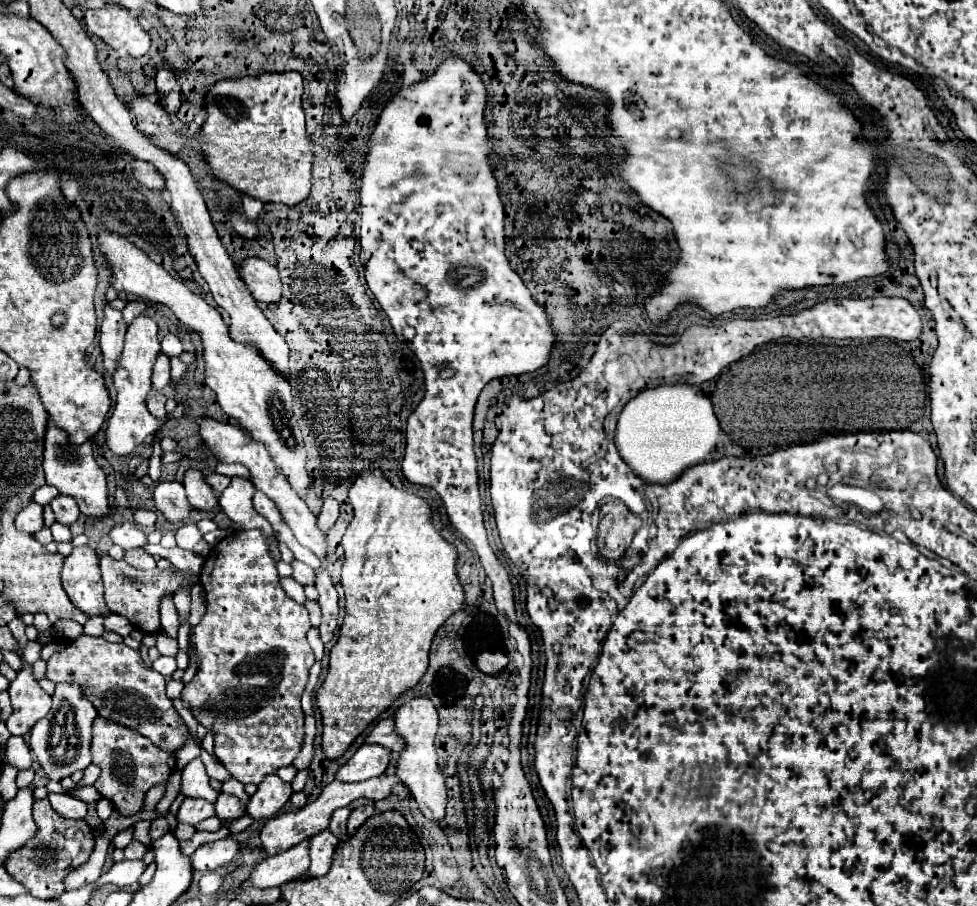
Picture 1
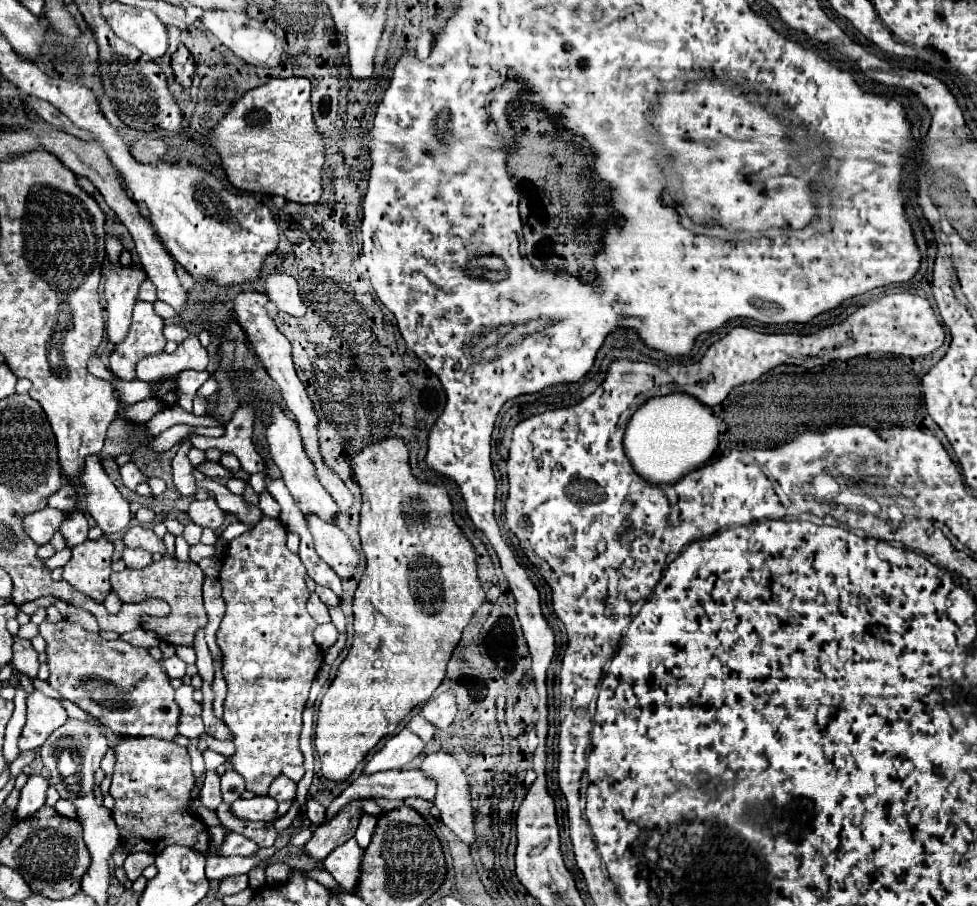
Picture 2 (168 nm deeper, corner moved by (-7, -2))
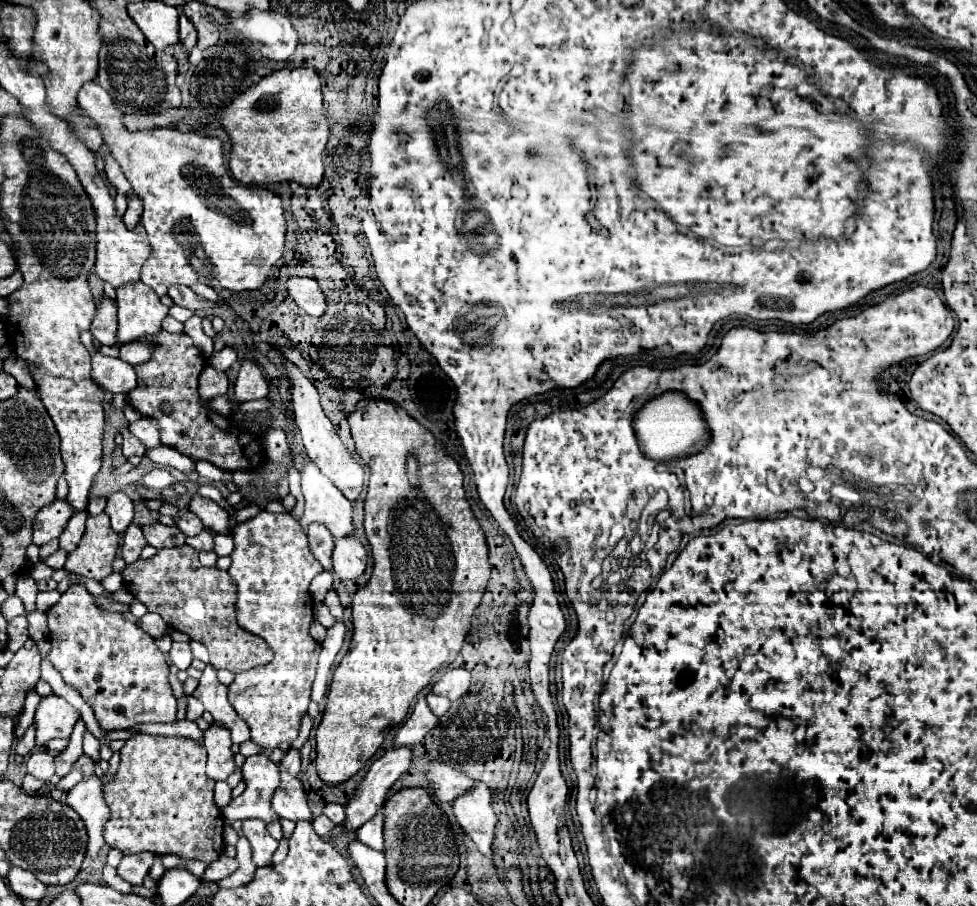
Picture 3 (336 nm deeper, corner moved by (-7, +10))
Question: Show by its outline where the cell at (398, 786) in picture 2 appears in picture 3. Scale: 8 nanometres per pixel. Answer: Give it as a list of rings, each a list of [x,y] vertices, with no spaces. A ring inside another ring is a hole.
[[[441,760],[427,762],[425,780],[433,798],[441,802],[455,800],[455,796],[463,794],[473,784],[473,780],[467,778],[463,772],[459,772],[453,764],[445,764]]]

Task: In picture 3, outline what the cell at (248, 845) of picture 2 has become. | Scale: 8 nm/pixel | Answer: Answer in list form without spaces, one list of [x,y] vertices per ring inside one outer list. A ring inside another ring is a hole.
[[[245,820],[241,832],[251,844],[253,862],[257,866],[269,866],[271,864],[271,856],[273,856],[273,852],[277,848],[277,840],[269,836],[263,820]]]

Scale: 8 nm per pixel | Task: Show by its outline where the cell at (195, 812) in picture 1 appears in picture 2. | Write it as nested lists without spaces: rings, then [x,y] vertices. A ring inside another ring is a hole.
[[[217,770],[207,772],[205,786],[203,786],[203,790],[201,790],[201,802],[203,802],[207,808],[211,808],[211,810],[215,810],[215,808],[223,802],[223,798],[221,798],[221,788],[219,788],[219,780],[221,780],[221,774],[219,774]]]

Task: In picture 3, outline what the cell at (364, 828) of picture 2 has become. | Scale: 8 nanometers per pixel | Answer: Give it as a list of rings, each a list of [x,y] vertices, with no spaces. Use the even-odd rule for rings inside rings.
[[[379,810],[369,822],[357,830],[357,838],[377,850],[383,850],[383,812]]]

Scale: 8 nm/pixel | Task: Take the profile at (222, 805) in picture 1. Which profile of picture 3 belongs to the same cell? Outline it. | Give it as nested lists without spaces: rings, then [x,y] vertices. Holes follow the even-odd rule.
[[[278,762],[280,771],[279,788],[275,790],[273,798],[271,798],[271,808],[287,820],[309,820],[311,822],[311,810],[307,806],[307,796],[305,796],[305,788],[303,784],[295,778],[289,776],[281,768],[281,763]]]

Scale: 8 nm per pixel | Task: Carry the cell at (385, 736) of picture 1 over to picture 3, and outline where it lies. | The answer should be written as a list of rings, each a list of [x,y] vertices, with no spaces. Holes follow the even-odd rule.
[[[429,692],[425,698],[427,698],[427,704],[429,704],[429,708],[433,710],[433,714],[435,714],[437,718],[441,718],[441,716],[449,710],[449,706],[451,706],[447,700],[443,700],[441,696],[435,696],[433,692]]]

